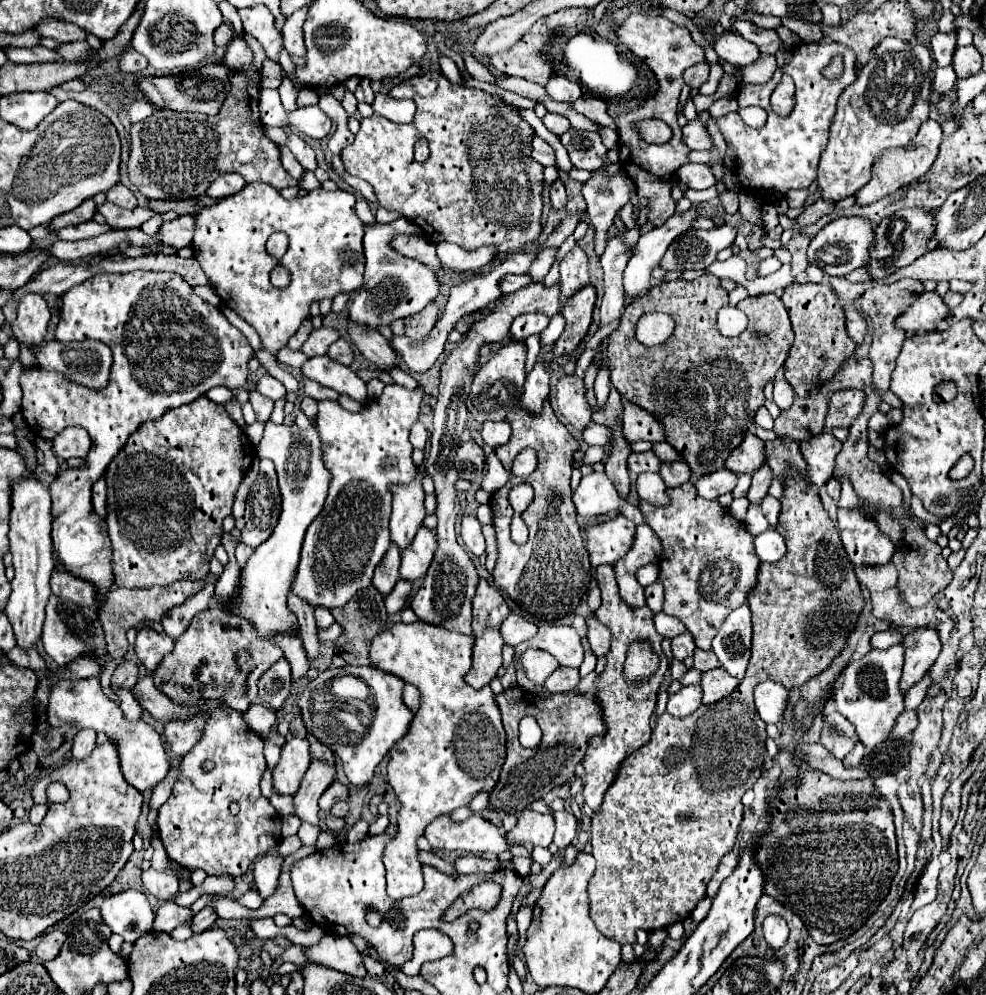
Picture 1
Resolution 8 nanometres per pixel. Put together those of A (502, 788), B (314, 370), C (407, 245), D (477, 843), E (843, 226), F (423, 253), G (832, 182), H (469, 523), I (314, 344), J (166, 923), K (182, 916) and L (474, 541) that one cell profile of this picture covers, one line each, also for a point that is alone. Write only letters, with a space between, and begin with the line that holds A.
A
B
C F
D
E
G
H L
I
J K

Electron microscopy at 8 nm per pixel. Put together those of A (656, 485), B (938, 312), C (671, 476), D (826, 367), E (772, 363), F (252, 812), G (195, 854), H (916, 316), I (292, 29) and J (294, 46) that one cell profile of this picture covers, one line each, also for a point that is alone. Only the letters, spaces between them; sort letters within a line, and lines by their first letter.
A
B H
C
D
E
F G
I J

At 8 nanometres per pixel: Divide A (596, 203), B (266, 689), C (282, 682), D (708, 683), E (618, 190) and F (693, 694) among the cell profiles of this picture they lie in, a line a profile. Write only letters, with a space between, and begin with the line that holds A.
A E
B C
D
F

